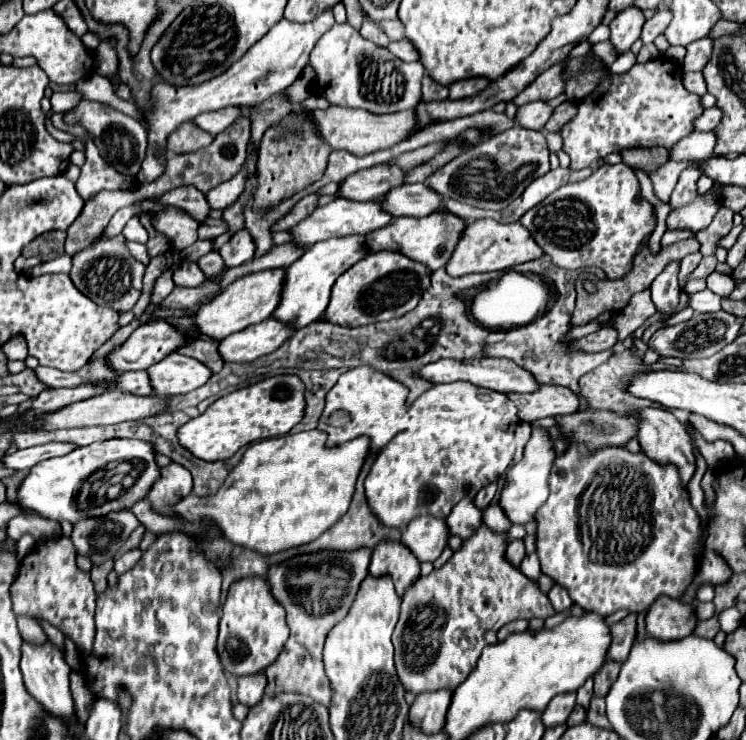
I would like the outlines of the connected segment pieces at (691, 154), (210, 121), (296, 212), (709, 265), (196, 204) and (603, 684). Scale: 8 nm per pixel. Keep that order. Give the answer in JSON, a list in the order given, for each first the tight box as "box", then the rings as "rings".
[{"box":[671,132,717,160],"rings":[[[693,132],[693,136],[687,136],[685,140],[681,140],[681,144],[677,144],[677,148],[673,148],[671,160],[705,160],[713,156],[717,144],[717,134],[715,132]]]},{"box":[193,108,243,136],"rings":[[[223,108],[217,112],[209,112],[209,114],[201,114],[197,116],[193,122],[199,128],[205,128],[207,132],[211,132],[213,136],[219,134],[221,130],[225,130],[229,124],[233,124],[233,120],[239,120],[243,116],[243,110],[239,108]]]},{"box":[273,194,321,232],"rings":[[[309,194],[309,196],[305,196],[303,200],[299,200],[299,202],[295,204],[295,208],[273,226],[273,232],[297,226],[301,220],[305,220],[305,218],[319,206],[319,198],[321,198],[319,194]]]},{"box":[687,256,717,280],"rings":[[[705,256],[701,260],[701,264],[689,274],[687,280],[705,280],[715,270],[715,264],[717,264],[717,258],[715,256]]]},{"box":[151,186,211,224],"rings":[[[181,186],[181,188],[165,192],[165,196],[161,194],[161,196],[151,198],[151,200],[159,202],[159,204],[179,206],[179,208],[187,210],[187,214],[191,218],[195,218],[199,224],[203,224],[211,212],[209,202],[205,202],[205,194],[201,190],[197,190],[195,186]]]},{"box":[593,662,621,698],"rings":[[[605,662],[605,664],[603,664],[603,668],[599,670],[599,674],[595,676],[593,698],[607,696],[613,680],[617,680],[617,676],[619,676],[619,670],[621,670],[621,664],[617,664],[617,662]]]}]

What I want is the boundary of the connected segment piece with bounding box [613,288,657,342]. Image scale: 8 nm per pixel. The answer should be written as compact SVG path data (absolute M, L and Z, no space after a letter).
M641 290L637 294L633 294L633 298L629 300L629 304L617 314L613 326L619 330L619 342L625 340L625 336L633 330L637 330L647 318L651 318L655 314L655 306L651 302L651 292Z

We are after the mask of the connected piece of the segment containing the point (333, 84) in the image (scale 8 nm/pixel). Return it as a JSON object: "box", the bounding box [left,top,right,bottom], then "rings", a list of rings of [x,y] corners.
{"box":[309,22,425,114],"rings":[[[349,22],[335,24],[315,44],[309,66],[317,74],[321,96],[331,106],[363,108],[373,114],[389,114],[411,110],[421,102],[421,78],[425,76],[423,64],[405,64],[397,60],[387,48],[363,38]]]}

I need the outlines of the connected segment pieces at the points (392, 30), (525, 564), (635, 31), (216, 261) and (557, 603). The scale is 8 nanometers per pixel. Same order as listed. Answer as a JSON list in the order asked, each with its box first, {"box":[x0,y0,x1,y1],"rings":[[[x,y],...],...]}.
[{"box":[379,20,405,42],"rings":[[[385,20],[385,22],[379,22],[379,24],[385,28],[389,40],[397,42],[397,40],[403,40],[403,38],[405,38],[405,34],[403,34],[405,28],[403,28],[401,20]]]},{"box":[519,554,541,580],"rings":[[[529,554],[523,558],[523,562],[519,564],[519,570],[523,574],[527,574],[531,580],[537,580],[541,576],[541,568],[539,568],[539,558],[537,554]]]},{"box":[611,8,645,54],"rings":[[[625,8],[621,10],[613,22],[611,22],[611,44],[615,46],[615,50],[621,54],[625,50],[631,48],[631,44],[635,40],[639,40],[641,36],[641,28],[645,24],[645,16],[639,8]]]},{"box":[197,252,223,278],"rings":[[[209,252],[209,254],[205,254],[203,258],[199,258],[197,264],[201,266],[201,270],[207,272],[207,274],[205,274],[207,278],[215,278],[215,272],[219,272],[219,270],[223,268],[223,260],[221,260],[221,256],[215,254],[215,252]]]},{"box":[549,584,573,612],"rings":[[[555,584],[555,586],[549,590],[549,600],[551,600],[551,604],[553,604],[553,608],[555,608],[557,612],[565,612],[565,610],[569,610],[571,604],[573,604],[573,600],[571,600],[569,594],[567,594],[567,590],[565,590],[563,586],[559,586],[559,584]]]}]

